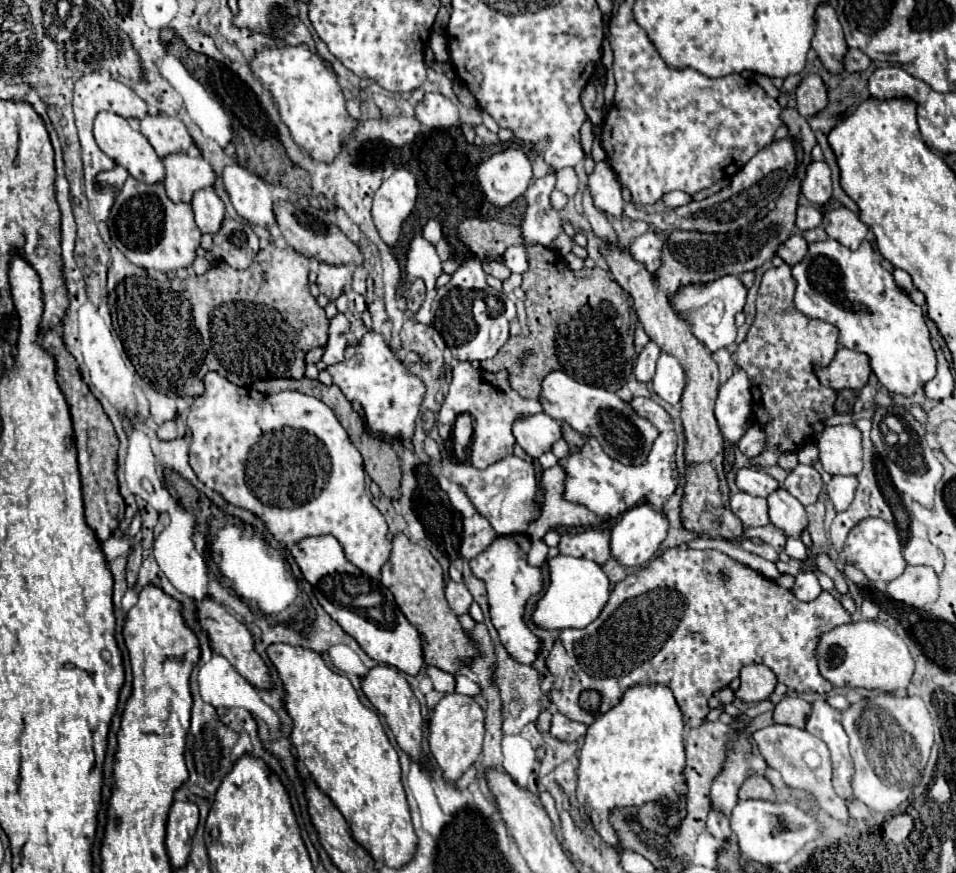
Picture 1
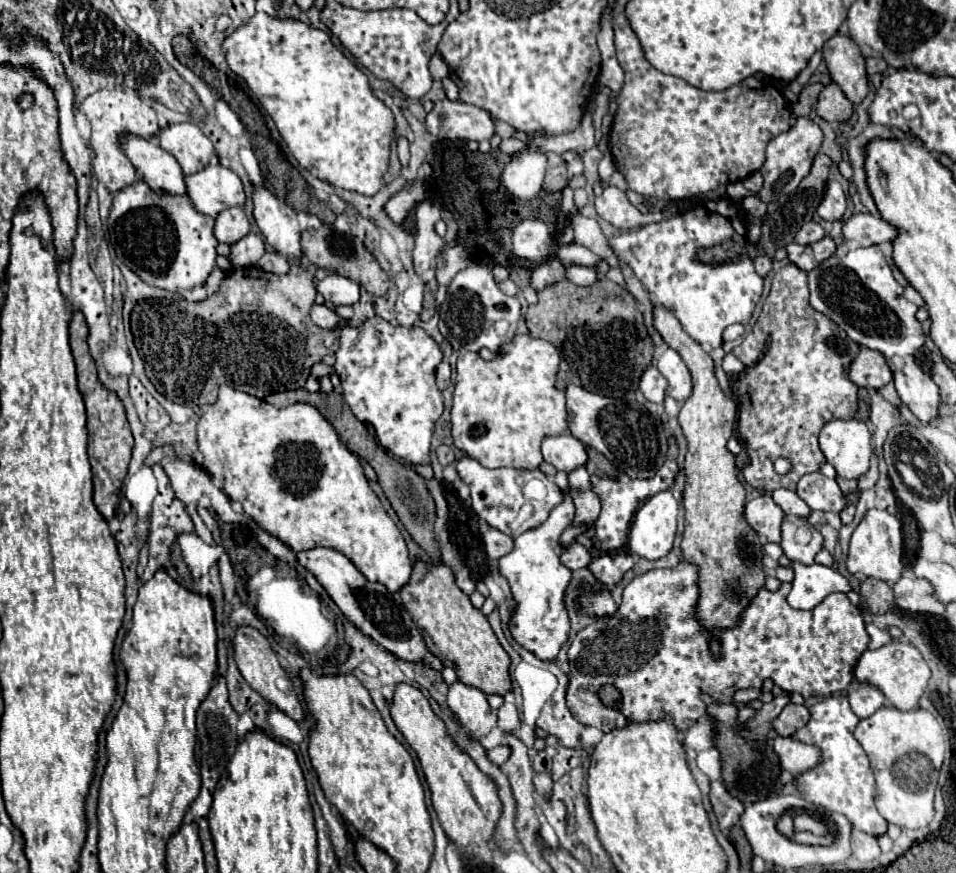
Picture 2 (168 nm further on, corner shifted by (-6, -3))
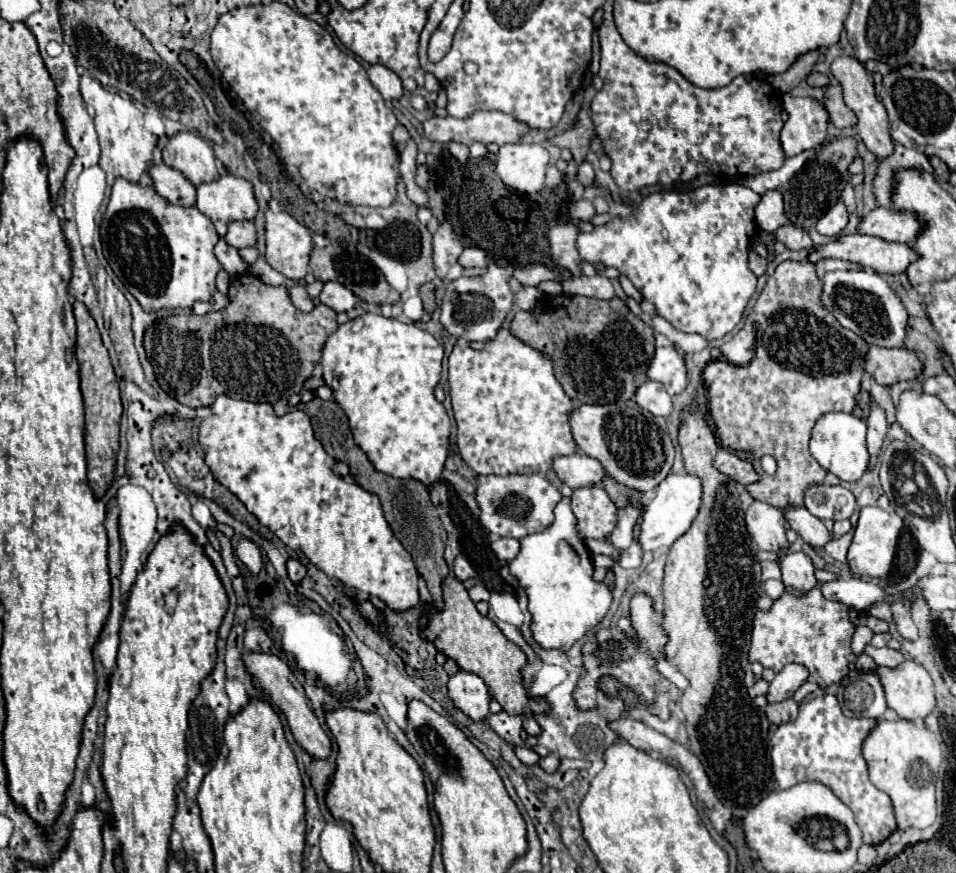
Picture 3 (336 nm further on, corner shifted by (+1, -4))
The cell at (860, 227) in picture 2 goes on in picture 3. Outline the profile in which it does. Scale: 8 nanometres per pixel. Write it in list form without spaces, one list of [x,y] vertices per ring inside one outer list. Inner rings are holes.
[[[876,208],[860,222],[860,234],[878,236],[888,242],[912,242],[922,232],[922,222],[914,212],[894,210],[894,208]]]

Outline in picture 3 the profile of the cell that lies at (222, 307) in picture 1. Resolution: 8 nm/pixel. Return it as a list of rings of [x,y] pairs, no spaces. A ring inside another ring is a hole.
[[[242,274],[232,280],[230,296],[230,304],[220,312],[210,312],[206,316],[174,314],[148,328],[144,348],[164,392],[190,408],[210,406],[222,392],[236,400],[268,404],[300,394],[304,382],[312,376],[314,366],[320,362],[324,340],[338,328],[337,313],[324,304],[315,306],[310,312],[300,312],[294,308],[292,300],[288,300],[286,286],[268,286],[252,274]]]

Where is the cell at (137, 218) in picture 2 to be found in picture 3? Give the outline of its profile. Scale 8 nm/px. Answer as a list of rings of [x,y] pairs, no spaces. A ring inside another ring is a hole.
[[[118,178],[112,186],[110,202],[100,224],[100,238],[104,248],[104,258],[108,260],[114,274],[126,286],[126,290],[138,300],[146,312],[158,310],[190,310],[194,302],[214,302],[212,294],[216,290],[216,274],[220,272],[220,262],[216,260],[212,248],[218,242],[216,228],[208,216],[198,208],[184,208],[170,204],[152,186],[140,186]]]

